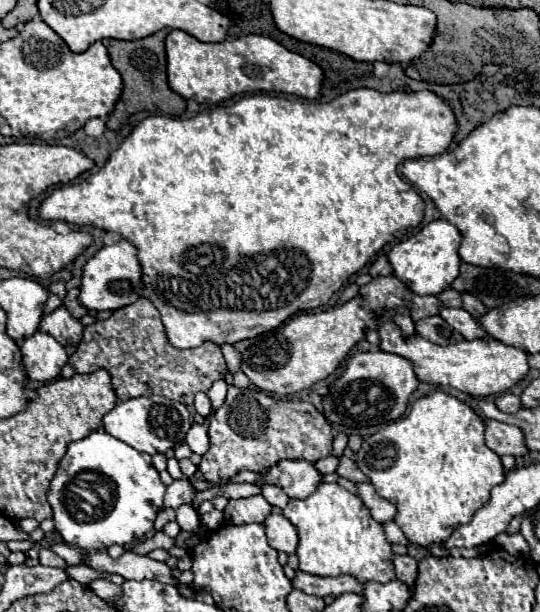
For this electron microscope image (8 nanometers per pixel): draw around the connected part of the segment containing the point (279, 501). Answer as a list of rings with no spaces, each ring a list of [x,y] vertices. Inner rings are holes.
[[[261,485],[261,489],[263,489],[263,497],[265,497],[271,505],[275,505],[275,507],[279,507],[279,509],[285,509],[285,507],[287,507],[287,501],[290,499],[281,488],[275,487],[275,485]]]

